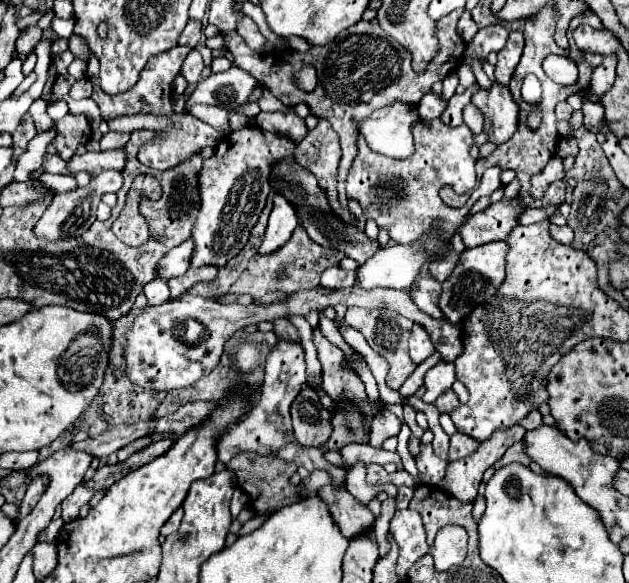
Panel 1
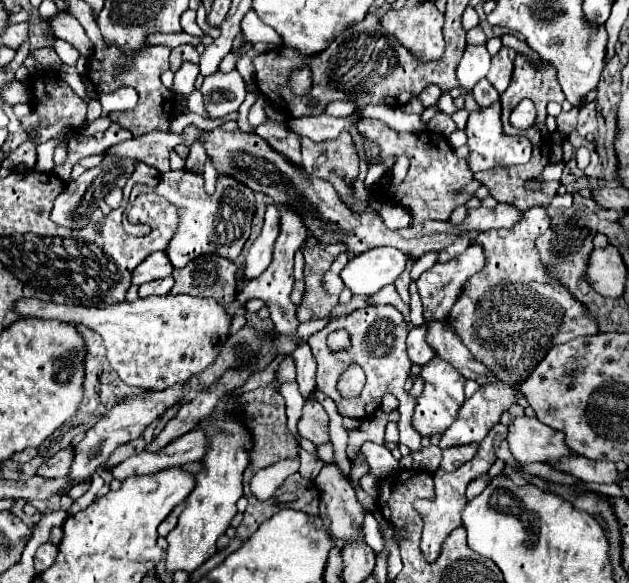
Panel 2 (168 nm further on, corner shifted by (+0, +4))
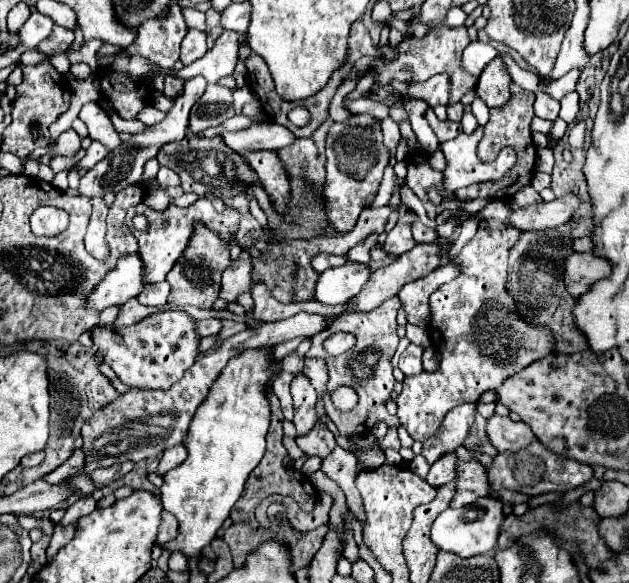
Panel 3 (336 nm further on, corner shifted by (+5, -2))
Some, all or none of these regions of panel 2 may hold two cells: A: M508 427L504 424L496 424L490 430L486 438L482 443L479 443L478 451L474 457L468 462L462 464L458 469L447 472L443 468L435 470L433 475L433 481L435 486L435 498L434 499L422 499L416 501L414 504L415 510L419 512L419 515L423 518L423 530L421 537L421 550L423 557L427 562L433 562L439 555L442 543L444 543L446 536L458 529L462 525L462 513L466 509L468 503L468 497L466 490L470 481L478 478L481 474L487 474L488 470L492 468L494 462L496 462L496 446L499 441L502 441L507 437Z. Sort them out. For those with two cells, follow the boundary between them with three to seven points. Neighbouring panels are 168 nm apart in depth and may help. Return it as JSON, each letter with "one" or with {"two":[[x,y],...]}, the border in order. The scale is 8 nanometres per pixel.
{"A":"one"}

